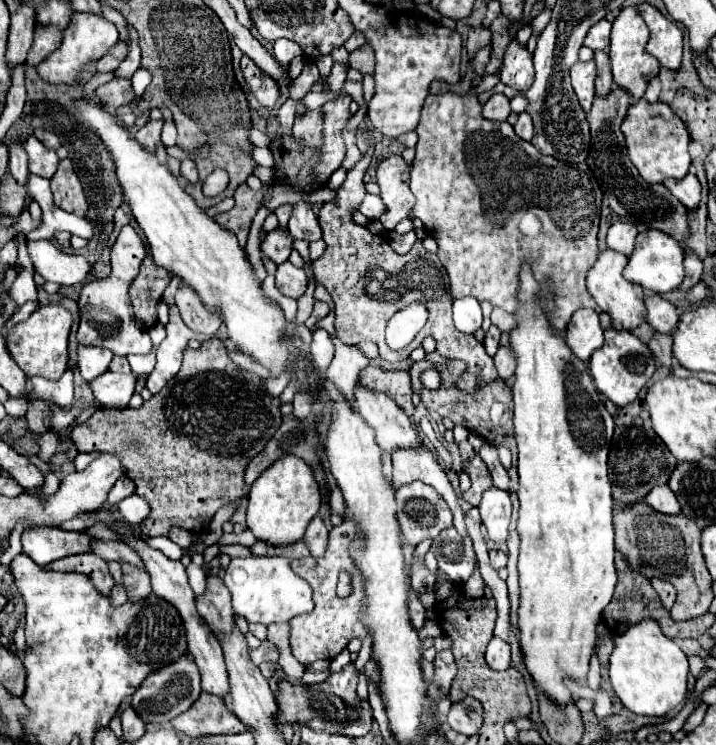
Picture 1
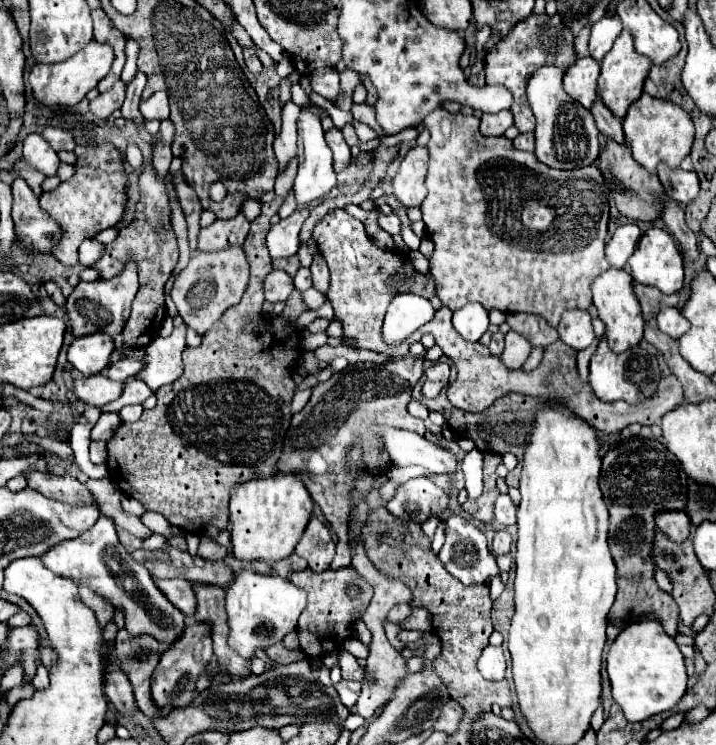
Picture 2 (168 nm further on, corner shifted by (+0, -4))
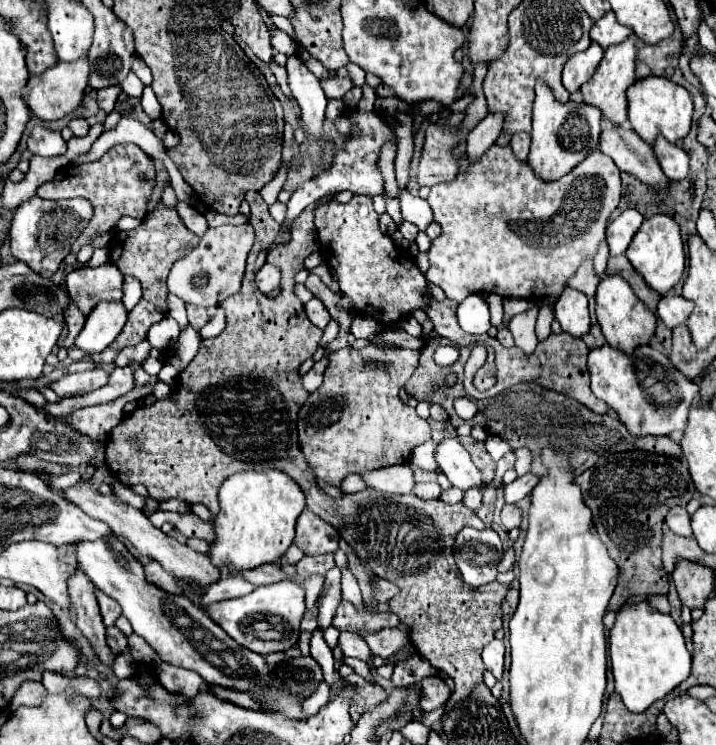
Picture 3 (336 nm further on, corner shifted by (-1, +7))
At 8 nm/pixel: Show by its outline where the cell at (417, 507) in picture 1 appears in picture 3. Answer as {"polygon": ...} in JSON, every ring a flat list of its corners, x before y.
{"polygon":[[398,464,398,466,386,466,386,468,378,468,374,472,360,472,358,476,362,476,362,480,370,486,376,488,380,492,388,492,388,494,404,494,404,492,412,492,414,488,414,476,408,464]]}

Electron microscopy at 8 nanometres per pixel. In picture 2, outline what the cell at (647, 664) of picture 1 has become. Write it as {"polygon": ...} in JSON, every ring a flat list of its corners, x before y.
{"polygon":[[659,621,629,623,613,641,607,655,607,673,613,699,623,709,627,721,645,721,677,705,687,691,685,661,677,643,663,631]]}

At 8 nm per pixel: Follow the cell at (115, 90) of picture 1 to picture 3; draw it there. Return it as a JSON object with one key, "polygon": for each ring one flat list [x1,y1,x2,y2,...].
{"polygon":[[108,86,108,88,100,88,98,90,98,106,110,114,116,106,116,100,118,100,118,94,120,94,120,86]]}

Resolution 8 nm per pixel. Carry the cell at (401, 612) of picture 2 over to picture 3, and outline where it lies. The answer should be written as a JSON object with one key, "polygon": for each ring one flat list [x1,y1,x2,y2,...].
{"polygon":[[372,578,372,582,376,584,376,590,374,590,372,594,374,594,374,598,376,598,378,602,388,602,390,598,394,598,394,596,398,594,398,588,396,588,392,582,388,582,388,580]]}

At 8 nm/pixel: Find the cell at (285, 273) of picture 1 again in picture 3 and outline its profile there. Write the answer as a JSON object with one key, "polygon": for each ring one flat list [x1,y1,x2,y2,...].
{"polygon":[[264,264,256,272,256,286,262,294,270,294,274,288,280,286,280,270,272,264]]}

